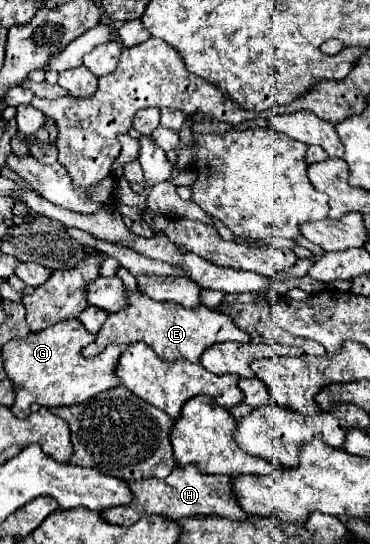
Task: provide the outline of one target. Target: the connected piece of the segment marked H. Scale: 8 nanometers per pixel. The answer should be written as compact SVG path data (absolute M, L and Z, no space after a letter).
M178 466L172 470L172 474L168 478L144 478L140 482L132 482L128 484L132 490L132 504L134 506L118 506L112 510L102 510L100 516L106 522L112 524L120 524L120 526L128 526L138 522L144 514L160 514L166 516L170 520L182 520L186 516L224 516L230 520L244 520L248 514L238 506L238 502L232 496L232 488L230 488L232 478L228 476L214 476L214 474L202 474L198 470L198 466L184 466L184 470L180 470Z

